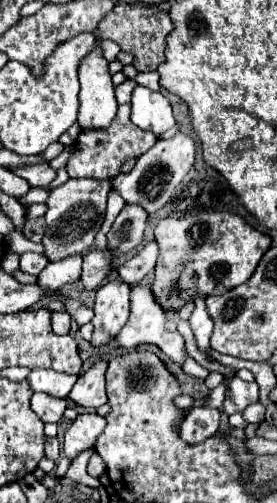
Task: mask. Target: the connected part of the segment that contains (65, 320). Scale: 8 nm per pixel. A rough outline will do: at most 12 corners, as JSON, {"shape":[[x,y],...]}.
{"shape":[[52,311],[52,331],[68,335],[72,319],[66,311]]}

